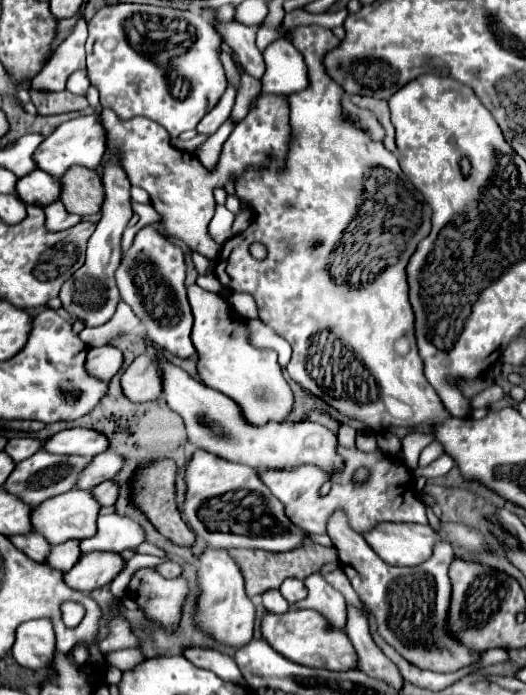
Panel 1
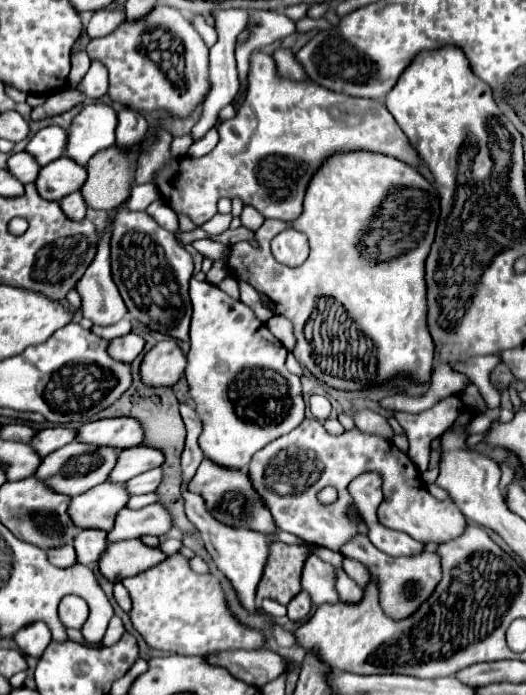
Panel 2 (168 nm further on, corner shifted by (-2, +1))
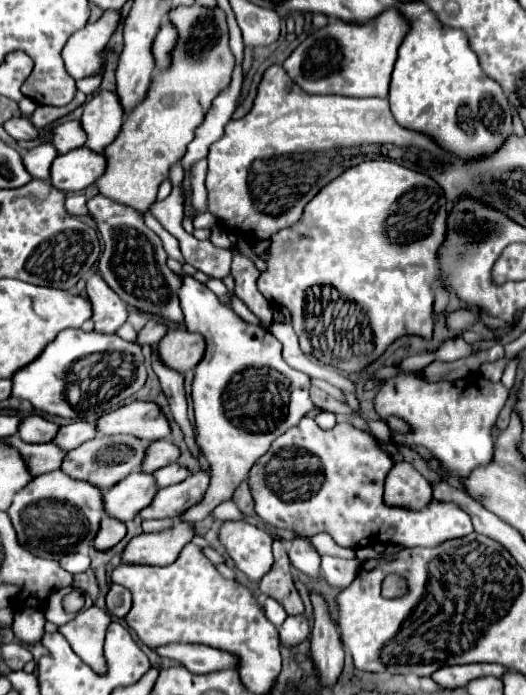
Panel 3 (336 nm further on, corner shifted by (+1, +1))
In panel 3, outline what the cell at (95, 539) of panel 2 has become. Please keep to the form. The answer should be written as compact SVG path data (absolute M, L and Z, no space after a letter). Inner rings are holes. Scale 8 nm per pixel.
M104 517L104 521L100 521L100 533L96 533L92 547L98 551L108 551L110 547L114 547L122 537L126 535L126 525L112 519L112 517Z

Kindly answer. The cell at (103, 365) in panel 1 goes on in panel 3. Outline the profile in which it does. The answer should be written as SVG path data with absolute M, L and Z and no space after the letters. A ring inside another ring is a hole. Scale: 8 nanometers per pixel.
M152 317L148 323L146 323L146 327L142 329L142 331L138 331L138 337L136 337L136 345L156 345L162 337L164 337L164 333L166 333L166 329L168 329L168 325L162 321L162 319L158 319L158 317Z

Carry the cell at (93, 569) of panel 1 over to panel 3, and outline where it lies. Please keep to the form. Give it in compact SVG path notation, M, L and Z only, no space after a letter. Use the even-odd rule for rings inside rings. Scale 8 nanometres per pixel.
M178 521L170 531L142 533L132 537L122 551L122 563L162 567L176 561L182 547L194 537L190 523Z

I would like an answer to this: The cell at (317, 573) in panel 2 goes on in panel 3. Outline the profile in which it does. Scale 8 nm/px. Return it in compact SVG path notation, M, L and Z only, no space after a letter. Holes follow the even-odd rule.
M298 537L288 543L288 557L300 573L308 577L320 577L320 555L308 539Z

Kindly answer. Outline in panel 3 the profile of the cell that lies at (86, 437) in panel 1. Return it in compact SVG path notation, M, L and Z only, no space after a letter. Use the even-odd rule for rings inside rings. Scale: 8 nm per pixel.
M132 401L96 421L96 431L102 435L132 435L144 441L158 441L170 435L170 427L160 407L154 403Z

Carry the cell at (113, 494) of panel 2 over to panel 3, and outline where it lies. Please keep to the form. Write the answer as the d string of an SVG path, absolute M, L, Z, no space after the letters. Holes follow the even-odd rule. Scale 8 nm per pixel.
M136 469L124 481L104 491L104 511L116 521L132 521L152 501L156 489L152 475Z

